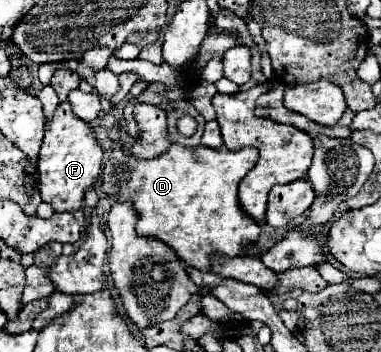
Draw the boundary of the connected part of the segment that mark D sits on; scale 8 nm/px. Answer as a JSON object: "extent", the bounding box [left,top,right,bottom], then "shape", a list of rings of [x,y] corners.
{"extent":[103,143,261,271],"shape":[[[119,143],[112,146],[111,151],[105,155],[103,163],[103,191],[109,195],[111,201],[115,199],[131,199],[135,203],[135,209],[139,211],[139,221],[137,221],[137,233],[139,235],[149,235],[165,241],[175,249],[179,259],[183,259],[187,265],[199,269],[199,271],[211,271],[211,257],[237,257],[243,253],[243,247],[247,243],[255,243],[261,235],[261,225],[243,211],[239,205],[237,197],[237,187],[243,175],[247,175],[255,163],[257,163],[257,149],[255,147],[245,147],[241,151],[229,151],[229,149],[219,149],[213,151],[209,147],[181,147],[173,145],[167,155],[157,157],[157,159],[137,159],[137,157],[127,157],[123,155]]]}

